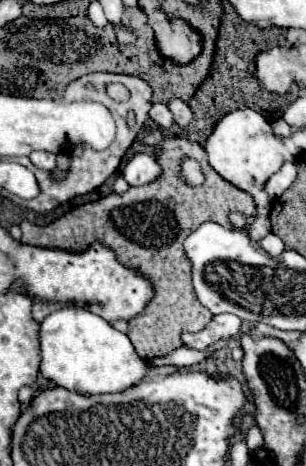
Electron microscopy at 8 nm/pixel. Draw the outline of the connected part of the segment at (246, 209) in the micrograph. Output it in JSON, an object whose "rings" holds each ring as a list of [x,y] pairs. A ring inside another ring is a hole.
{"rings":[[[146,129],[142,139],[144,145],[158,147],[158,159],[170,159],[170,165],[164,165],[162,175],[142,187],[130,187],[126,193],[110,193],[94,203],[80,205],[46,227],[22,221],[22,243],[48,249],[64,251],[86,251],[94,241],[100,241],[104,247],[112,249],[116,261],[128,269],[140,271],[154,287],[154,297],[148,301],[142,315],[128,321],[128,337],[136,353],[146,359],[154,355],[166,355],[176,347],[182,347],[182,333],[198,333],[210,321],[212,313],[198,301],[194,287],[190,285],[190,261],[184,255],[184,239],[204,221],[214,221],[222,227],[230,227],[228,213],[242,211],[250,219],[256,213],[256,205],[250,193],[238,189],[236,185],[222,179],[206,161],[206,151],[202,145],[192,143],[184,137],[164,137],[158,129]],[[182,157],[196,157],[206,173],[206,183],[198,189],[190,189],[178,181],[178,161]]]}

